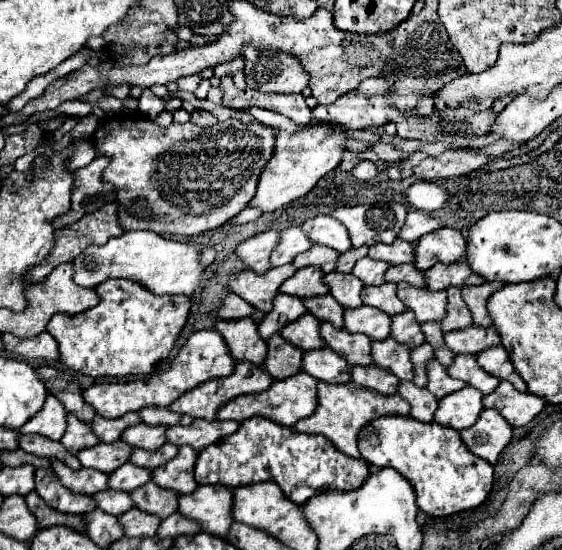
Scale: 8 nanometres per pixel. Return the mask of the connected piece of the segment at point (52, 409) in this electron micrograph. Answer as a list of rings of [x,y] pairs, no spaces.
[[[47,395],[47,401],[41,407],[41,411],[35,417],[31,417],[19,429],[19,433],[39,433],[43,437],[59,441],[63,437],[65,423],[67,423],[67,411],[65,411],[63,403],[59,403],[59,399],[55,399],[55,395]]]

